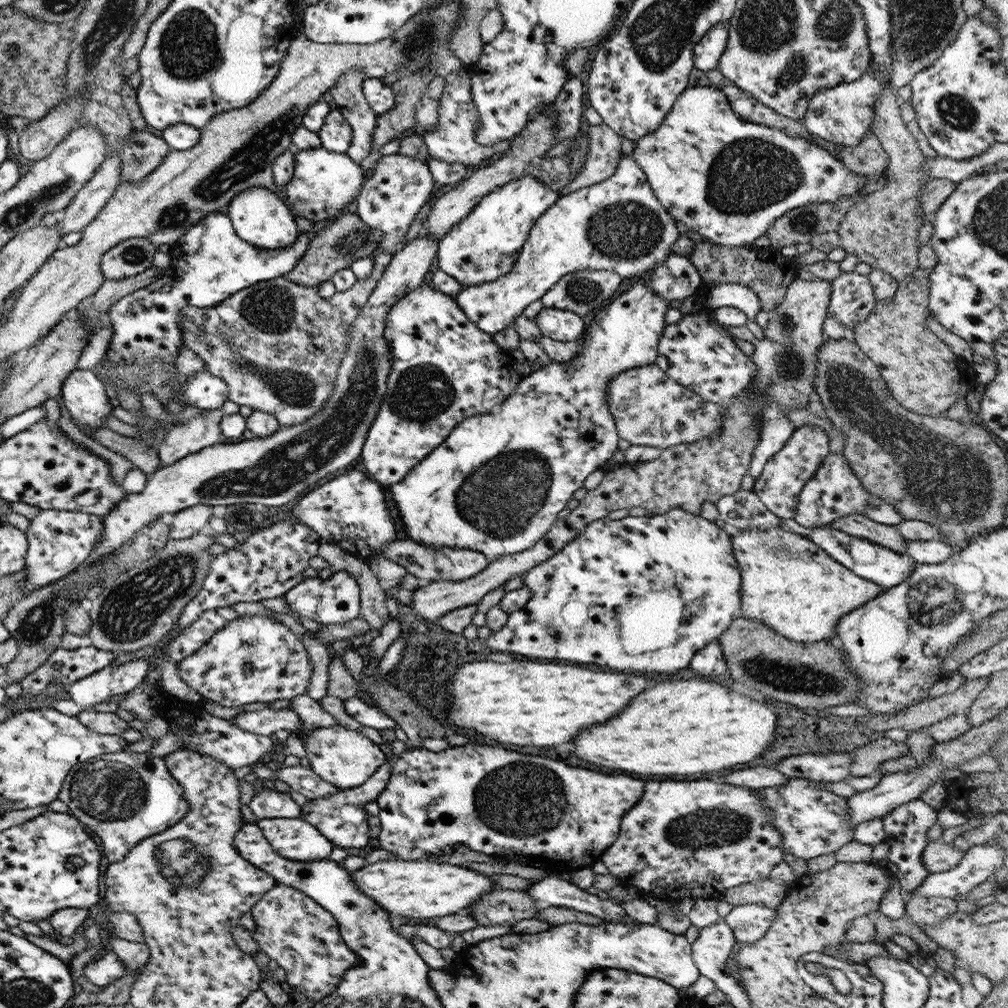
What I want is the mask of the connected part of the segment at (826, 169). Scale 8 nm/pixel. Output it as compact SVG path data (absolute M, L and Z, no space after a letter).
M715 86L685 87L683 92L681 92L679 97L675 100L675 103L672 104L669 113L667 113L663 121L661 121L661 125L659 125L655 131L641 137L639 141L633 141L633 151L630 157L635 162L635 165L643 172L652 193L660 202L660 205L663 206L676 222L685 224L688 230L697 232L697 234L701 235L701 237L707 239L707 241L715 246L723 245L724 247L733 248L740 248L747 244L753 244L759 236L765 234L766 230L772 225L772 222L776 218L779 218L779 216L785 214L792 208L802 207L807 203L834 203L839 197L850 197L863 189L867 192L871 192L885 184L888 177L885 174L879 177L879 179L867 179L867 177L863 177L863 175L855 175L855 173L847 171L845 166L831 154L824 151L821 147L817 148L813 146L813 144L809 144L809 142L803 140L803 138L787 136L787 134L781 132L781 130L775 130L775 128L767 128L767 126L761 126L761 124L751 124L751 122L739 120L731 111L729 103L727 103L725 99L725 95L719 89L716 89Z

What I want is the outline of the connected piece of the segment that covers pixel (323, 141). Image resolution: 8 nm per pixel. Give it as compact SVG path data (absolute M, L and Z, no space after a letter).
M334 108L323 120L323 126L316 133L322 148L329 152L345 153L351 141L351 128Z

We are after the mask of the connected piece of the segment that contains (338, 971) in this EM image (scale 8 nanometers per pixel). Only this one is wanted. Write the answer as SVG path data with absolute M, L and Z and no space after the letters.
M274 884L251 907L250 914L256 924L255 931L251 931L253 940L257 943L259 952L264 952L270 959L275 960L277 966L285 972L283 986L288 991L297 991L313 1001L313 1004L324 999L340 981L344 970L355 968L357 963L354 954L345 946L340 937L336 920L319 906L314 900L302 892Z

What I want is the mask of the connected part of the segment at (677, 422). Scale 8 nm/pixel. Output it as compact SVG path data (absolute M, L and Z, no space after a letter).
M655 363L631 367L614 375L607 384L604 400L621 440L664 449L720 434L721 408L673 382Z

